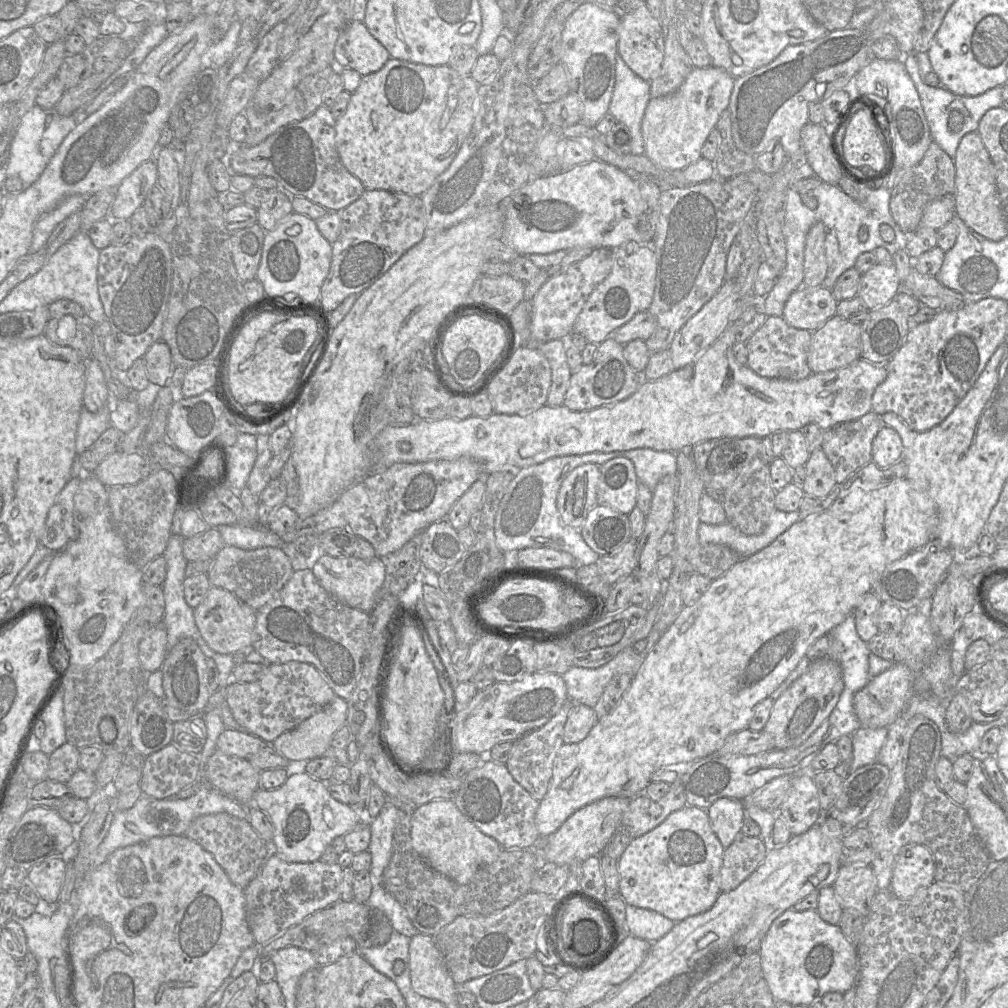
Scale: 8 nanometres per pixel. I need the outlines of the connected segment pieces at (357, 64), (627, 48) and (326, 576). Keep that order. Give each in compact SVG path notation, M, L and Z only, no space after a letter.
M352 21L340 34L334 48L335 65L339 69L350 68L361 76L379 71L390 59L387 49L375 39L366 25L360 21Z
M645 4L620 17L617 28L617 49L620 58L640 78L650 82L655 79L664 60L663 30Z
M320 556L312 567L312 572L320 585L335 599L352 607L371 612L379 600L379 590L385 579L385 566L380 557L362 560L353 556Z

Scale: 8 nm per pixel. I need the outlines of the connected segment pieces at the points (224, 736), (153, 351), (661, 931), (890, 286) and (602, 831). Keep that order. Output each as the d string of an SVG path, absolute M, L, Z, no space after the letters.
M225 729L218 737L216 747L224 754L249 758L266 744L260 737L245 730Z
M162 340L155 342L146 351L143 359L149 383L159 387L165 386L176 368L167 344Z
M626 905L626 923L631 936L650 943L667 934L675 922L653 910Z
M877 264L861 275L857 295L871 310L893 300L900 287L895 265Z
M605 797L583 806L574 812L541 844L543 860L560 865L569 865L574 860L585 860L600 855L618 830L632 798Z

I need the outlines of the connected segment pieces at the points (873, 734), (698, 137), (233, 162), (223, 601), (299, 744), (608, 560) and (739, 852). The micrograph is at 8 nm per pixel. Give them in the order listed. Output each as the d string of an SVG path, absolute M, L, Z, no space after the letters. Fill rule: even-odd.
M860 726L852 736L852 758L848 771L854 771L864 765L877 761L888 733L888 727L868 728Z
M713 66L694 68L677 91L672 94L651 98L641 124L645 153L649 159L669 172L679 172L700 159L702 147L724 110L729 106L735 78L722 68Z
M320 106L307 118L290 123L278 129L264 141L255 146L244 144L235 146L226 158L229 169L233 174L243 174L252 177L272 177L277 181L278 189L290 197L305 197L317 203L329 212L340 212L351 203L355 202L366 190L362 182L350 173L340 160L335 141L335 124L329 107Z
M211 586L204 599L194 608L194 618L203 639L215 652L232 654L251 647L256 622L255 610L228 590Z
M335 696L325 708L269 744L288 760L321 757L331 746L334 733L345 725L347 709L347 701Z
M631 538L618 550L600 555L596 565L601 577L610 585L631 574L636 566L637 540Z
M740 832L733 843L725 848L720 871L720 891L736 889L764 861L768 850L761 837Z

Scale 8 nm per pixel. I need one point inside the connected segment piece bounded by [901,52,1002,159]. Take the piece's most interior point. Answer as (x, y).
(950, 116)

